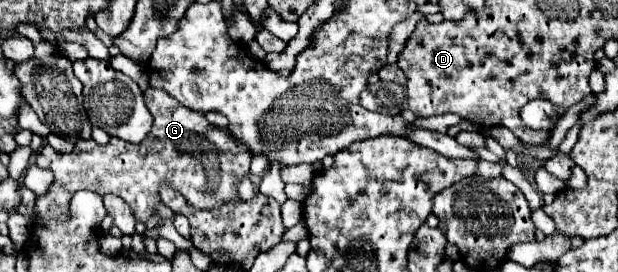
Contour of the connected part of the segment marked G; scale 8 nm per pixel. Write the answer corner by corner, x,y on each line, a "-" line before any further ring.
146,89
144,101
154,117
154,125
142,143
128,143
112,137
108,145
98,145
94,139
80,141
72,153
58,153
50,145
42,147
36,155
36,165
50,169
54,181
48,193
36,197
34,223
40,219
64,219
72,195
82,189
98,195
118,195
130,205
140,223
148,223
156,217
162,183
172,185
198,209
214,209
222,203
240,201
238,185
250,173
248,149
238,143
230,131
212,127
202,113
190,111
160,89

